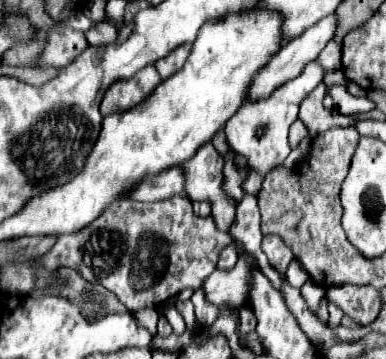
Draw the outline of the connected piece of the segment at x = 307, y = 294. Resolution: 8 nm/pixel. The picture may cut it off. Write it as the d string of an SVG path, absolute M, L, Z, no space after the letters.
M308 280L302 288L302 298L308 302L308 307L312 312L316 312L318 309L318 302L324 298L324 288L318 288L318 284L314 284L314 280Z

